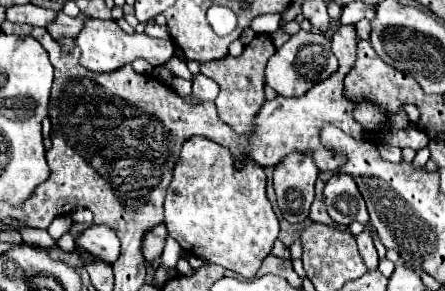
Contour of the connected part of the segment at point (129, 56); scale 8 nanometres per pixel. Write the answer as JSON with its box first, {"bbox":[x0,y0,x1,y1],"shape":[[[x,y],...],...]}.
{"bbox":[77,17,173,73],"shape":[[[87,17],[83,23],[83,29],[77,35],[77,47],[81,49],[79,63],[95,73],[111,73],[119,67],[125,67],[127,63],[133,63],[135,59],[145,59],[149,65],[159,67],[165,65],[173,57],[173,41],[165,39],[153,39],[145,33],[125,33],[113,19],[95,19]]]}

